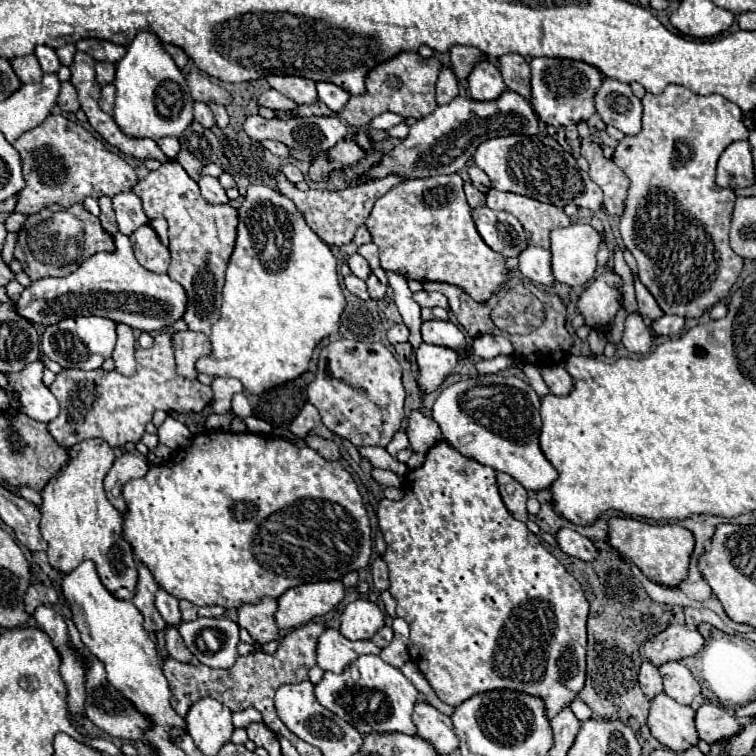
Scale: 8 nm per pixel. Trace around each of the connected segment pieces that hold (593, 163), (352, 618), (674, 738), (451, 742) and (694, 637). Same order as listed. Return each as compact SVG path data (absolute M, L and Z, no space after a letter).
M592 140L582 142L580 154L590 164L590 170L588 170L590 178L604 192L606 212L610 216L622 216L622 210L626 206L626 190L630 188L630 178L626 178L626 174L622 174L622 170L610 158L604 158L602 146Z
M370 600L350 602L340 616L340 634L348 640L368 640L384 626L382 610Z
M666 694L652 698L648 726L652 736L676 754L700 742L694 726L694 708L682 706Z
M416 702L412 720L416 724L416 734L436 748L438 754L450 754L458 748L458 736L454 734L452 718L438 712L430 702Z
M670 624L664 632L654 636L646 646L646 656L652 664L662 666L672 660L694 656L702 650L704 638L698 630L686 628L686 624Z

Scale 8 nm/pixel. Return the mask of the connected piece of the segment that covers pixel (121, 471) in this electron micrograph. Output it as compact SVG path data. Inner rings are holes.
M124 452L120 458L114 460L112 470L108 472L108 476L104 478L104 488L108 494L108 500L120 510L126 510L124 498L122 498L122 487L132 480L132 478L142 478L148 472L148 462L140 456L134 456L130 452Z

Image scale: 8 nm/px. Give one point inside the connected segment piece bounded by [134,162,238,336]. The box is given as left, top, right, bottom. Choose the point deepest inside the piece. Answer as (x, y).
(202, 235)

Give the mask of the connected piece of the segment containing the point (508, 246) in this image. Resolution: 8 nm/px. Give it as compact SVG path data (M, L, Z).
M480 206L472 210L472 218L482 240L504 258L518 256L528 246L522 224L510 212Z

